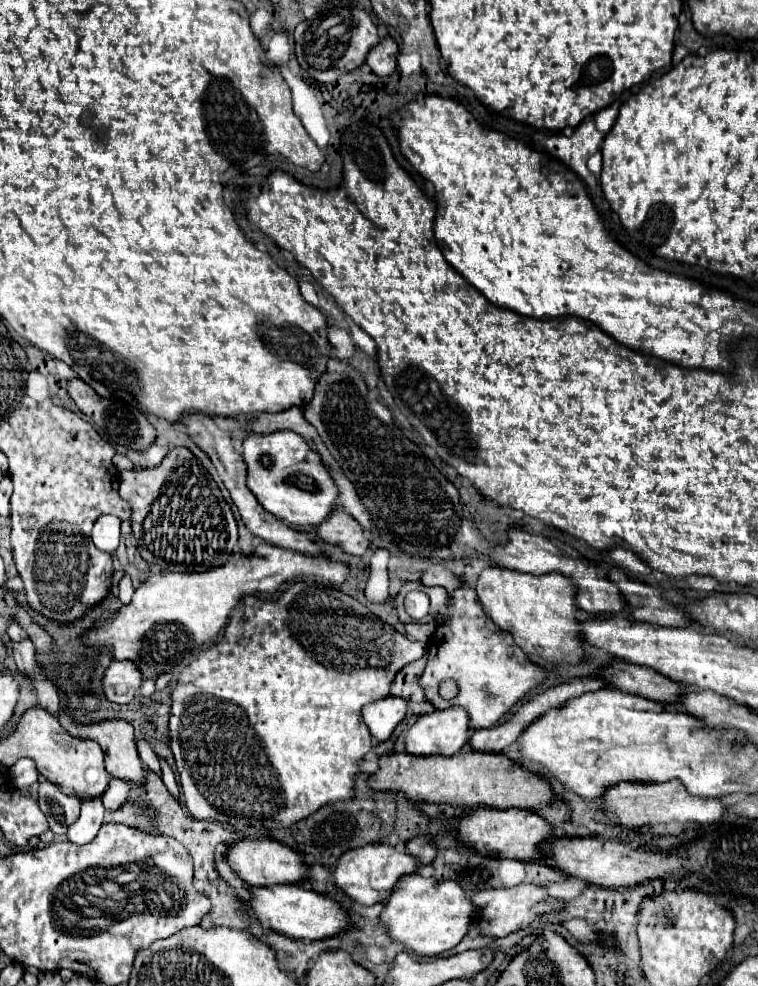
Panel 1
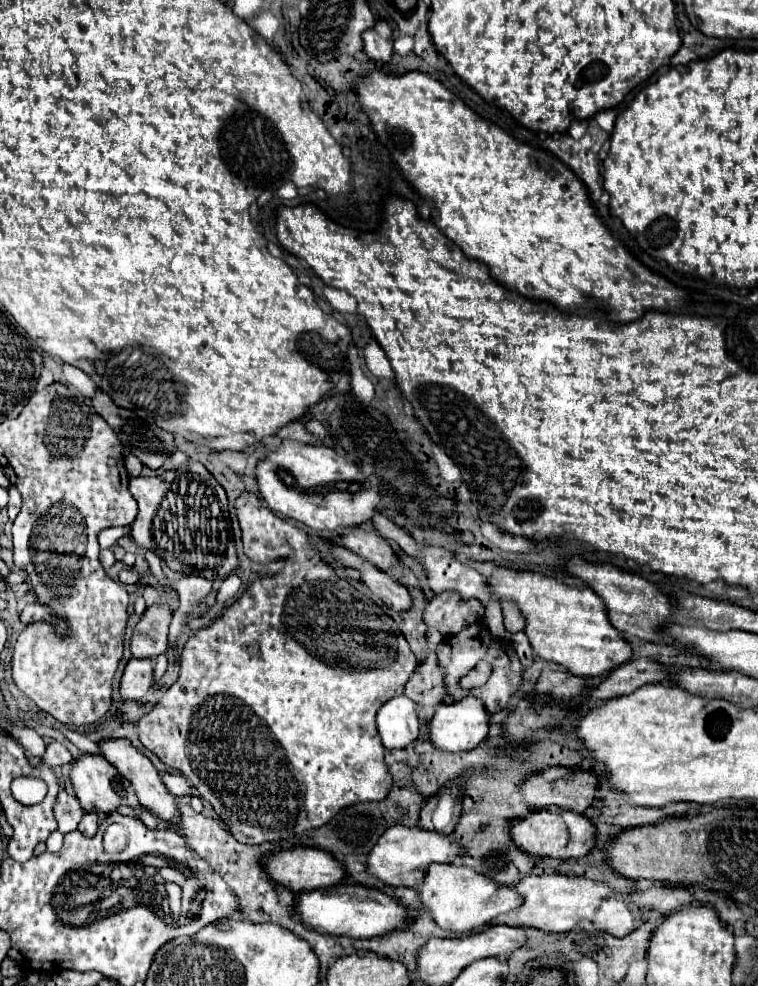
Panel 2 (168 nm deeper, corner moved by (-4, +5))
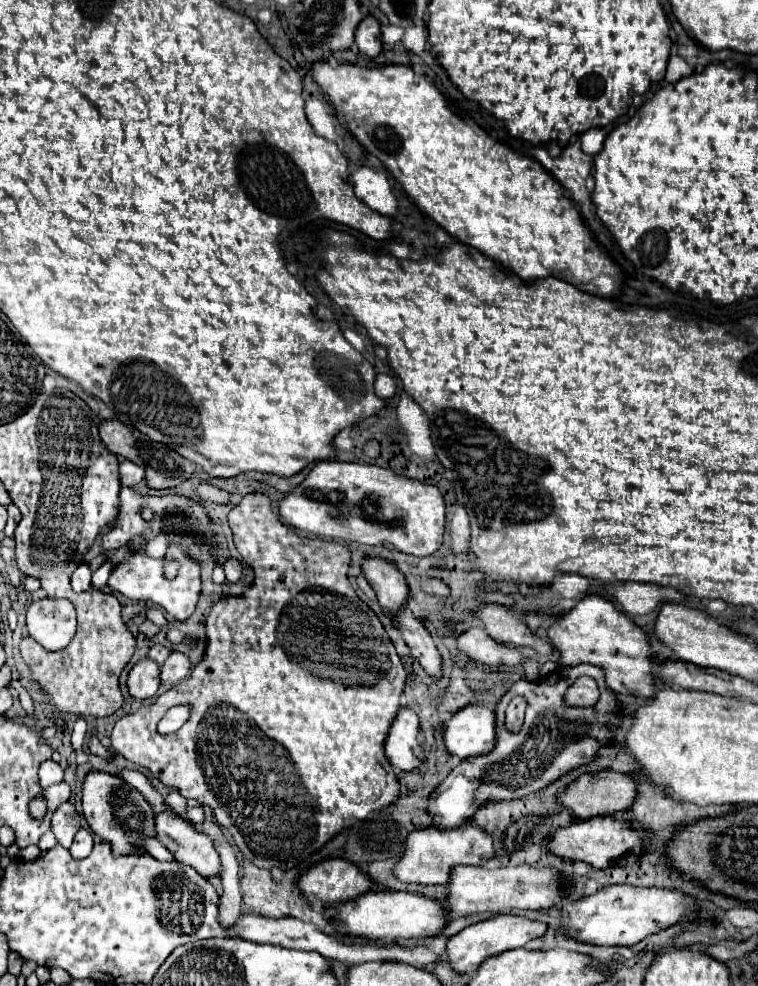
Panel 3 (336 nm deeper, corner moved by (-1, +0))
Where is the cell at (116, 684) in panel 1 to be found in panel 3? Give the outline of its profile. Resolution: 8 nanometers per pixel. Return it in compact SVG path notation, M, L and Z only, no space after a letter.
M140 659L128 673L128 693L134 699L148 699L160 687L160 665L152 659Z

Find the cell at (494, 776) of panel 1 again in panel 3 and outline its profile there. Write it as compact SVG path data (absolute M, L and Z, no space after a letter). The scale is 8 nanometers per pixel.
M598 771L586 773L580 779L572 781L560 795L558 803L566 807L578 821L598 817L598 815L612 815L616 811L626 811L636 797L636 785L630 775L616 773L616 771Z

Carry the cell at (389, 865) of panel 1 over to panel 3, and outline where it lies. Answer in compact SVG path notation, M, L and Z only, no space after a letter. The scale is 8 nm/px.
M458 827L458 829L416 829L408 833L404 851L394 865L394 875L402 883L418 883L418 885L440 885L448 881L452 867L456 865L484 865L494 855L492 839L478 827Z

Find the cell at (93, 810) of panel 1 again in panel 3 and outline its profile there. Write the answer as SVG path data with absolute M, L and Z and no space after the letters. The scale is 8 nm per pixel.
M80 829L80 831L76 833L76 837L74 837L74 843L72 843L72 847L70 847L70 853L72 853L74 859L84 859L86 855L90 855L92 845L94 845L92 833L90 833L88 829Z

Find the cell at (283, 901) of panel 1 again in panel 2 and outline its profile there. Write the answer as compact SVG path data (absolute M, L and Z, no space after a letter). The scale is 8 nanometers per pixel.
M339 884L327 890L313 890L313 892L301 892L297 896L297 914L301 916L303 924L311 926L317 932L333 934L333 936L349 936L349 938L379 938L393 930L405 930L409 926L411 912L389 894L377 890L377 888L365 888L355 884Z

